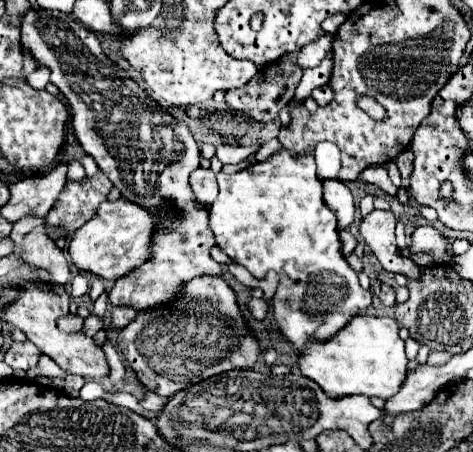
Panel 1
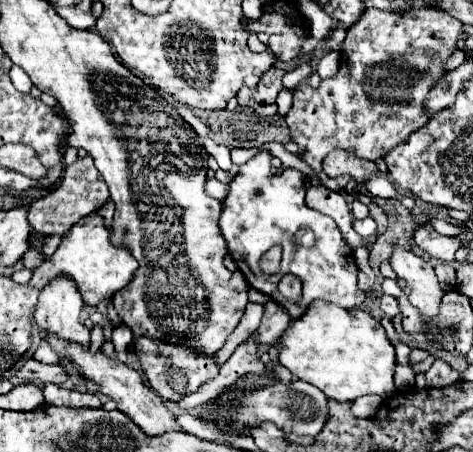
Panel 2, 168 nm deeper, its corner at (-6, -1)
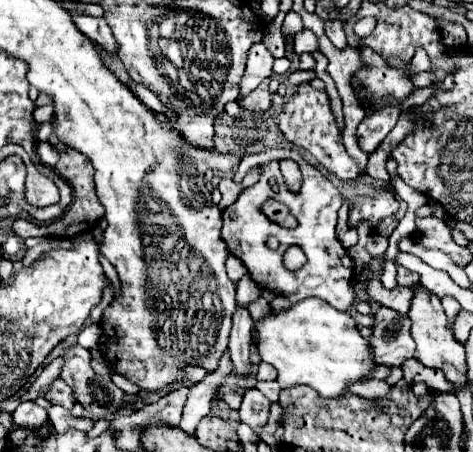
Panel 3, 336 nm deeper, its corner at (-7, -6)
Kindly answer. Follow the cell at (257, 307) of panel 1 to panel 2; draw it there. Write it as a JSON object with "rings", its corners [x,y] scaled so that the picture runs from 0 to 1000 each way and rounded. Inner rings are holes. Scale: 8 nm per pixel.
{"rings":[[[524,668],[516,699],[512,699],[507,717],[503,717],[499,730],[495,730],[495,743],[486,743],[482,757],[478,757],[478,765],[457,779],[457,796],[461,796],[465,805],[478,801],[478,796],[490,788],[490,779],[512,761],[512,752],[520,752],[520,748],[550,721],[554,699],[558,699],[558,677],[554,677],[554,673]]]}

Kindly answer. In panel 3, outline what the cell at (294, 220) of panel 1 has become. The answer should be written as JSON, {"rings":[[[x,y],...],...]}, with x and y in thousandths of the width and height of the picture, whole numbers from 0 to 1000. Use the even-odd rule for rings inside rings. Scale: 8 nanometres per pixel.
{"rings":[[[564,330],[543,343],[518,343],[497,374],[493,400],[505,405],[518,392],[518,383],[526,383],[535,369],[552,369],[548,400],[522,418],[514,418],[505,440],[471,467],[467,524],[480,538],[480,551],[522,586],[526,608],[552,639],[569,639],[586,653],[598,653],[615,670],[628,670],[649,657],[674,657],[717,688],[738,688],[751,666],[751,644],[742,635],[742,608],[746,608],[742,569],[725,551],[725,542],[717,538],[712,515],[708,515],[712,467],[717,467],[721,440],[725,440],[717,418],[696,396],[687,396],[662,365],[653,365],[632,334]],[[598,352],[619,352],[641,383],[641,414],[628,431],[611,427],[598,405],[598,387],[590,378],[590,356],[598,356]],[[564,440],[603,449],[611,458],[615,476],[628,485],[628,502],[598,507],[598,502],[573,493],[552,471],[552,454]],[[569,524],[586,524],[594,533],[594,546],[586,555],[564,546]],[[615,542],[636,546],[641,560],[649,564],[649,582],[632,600],[611,600],[598,586],[598,560]]]}

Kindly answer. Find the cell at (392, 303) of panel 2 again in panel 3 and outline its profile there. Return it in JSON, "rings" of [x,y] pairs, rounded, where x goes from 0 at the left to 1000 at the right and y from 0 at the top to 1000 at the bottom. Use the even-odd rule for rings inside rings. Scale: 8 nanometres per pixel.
{"rings":[[[801,679],[784,719],[789,741],[776,754],[776,763],[784,768],[789,803],[844,812],[852,799],[869,794],[877,777],[877,754],[865,728],[869,706],[860,697],[818,688],[818,679]]]}

